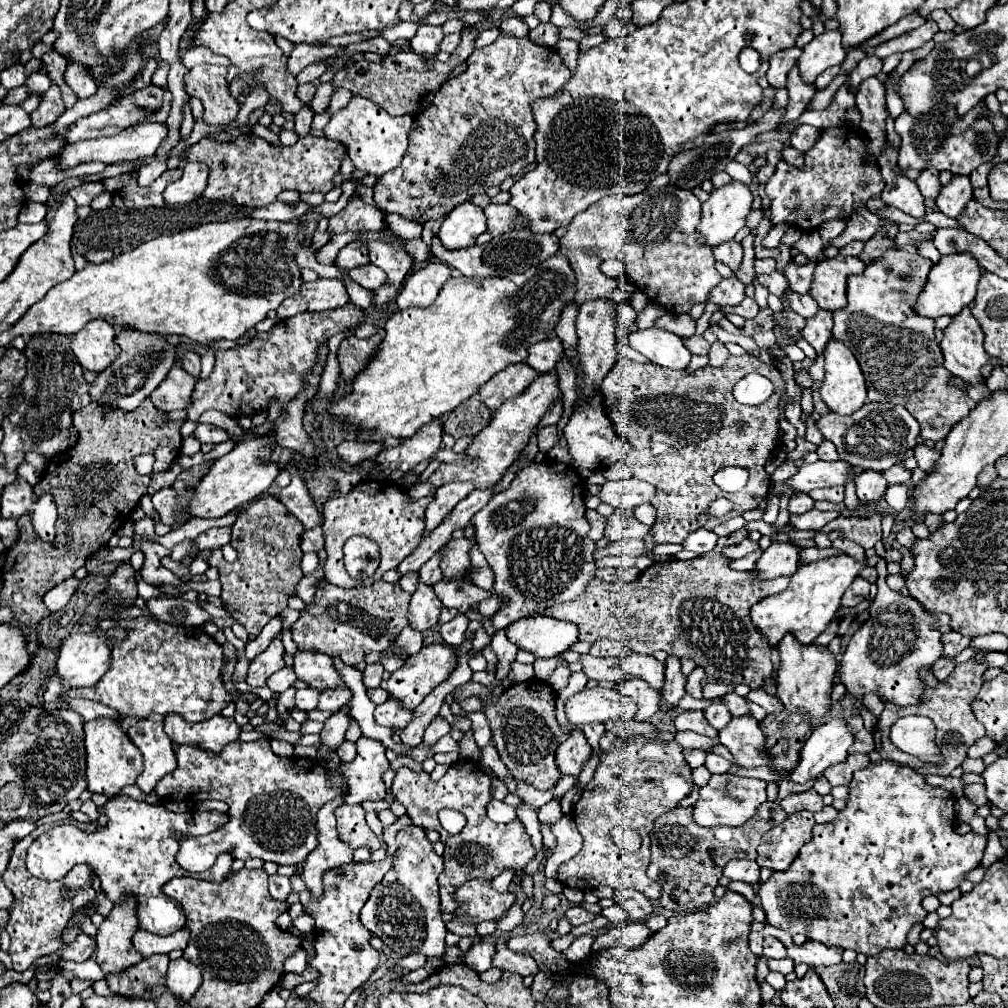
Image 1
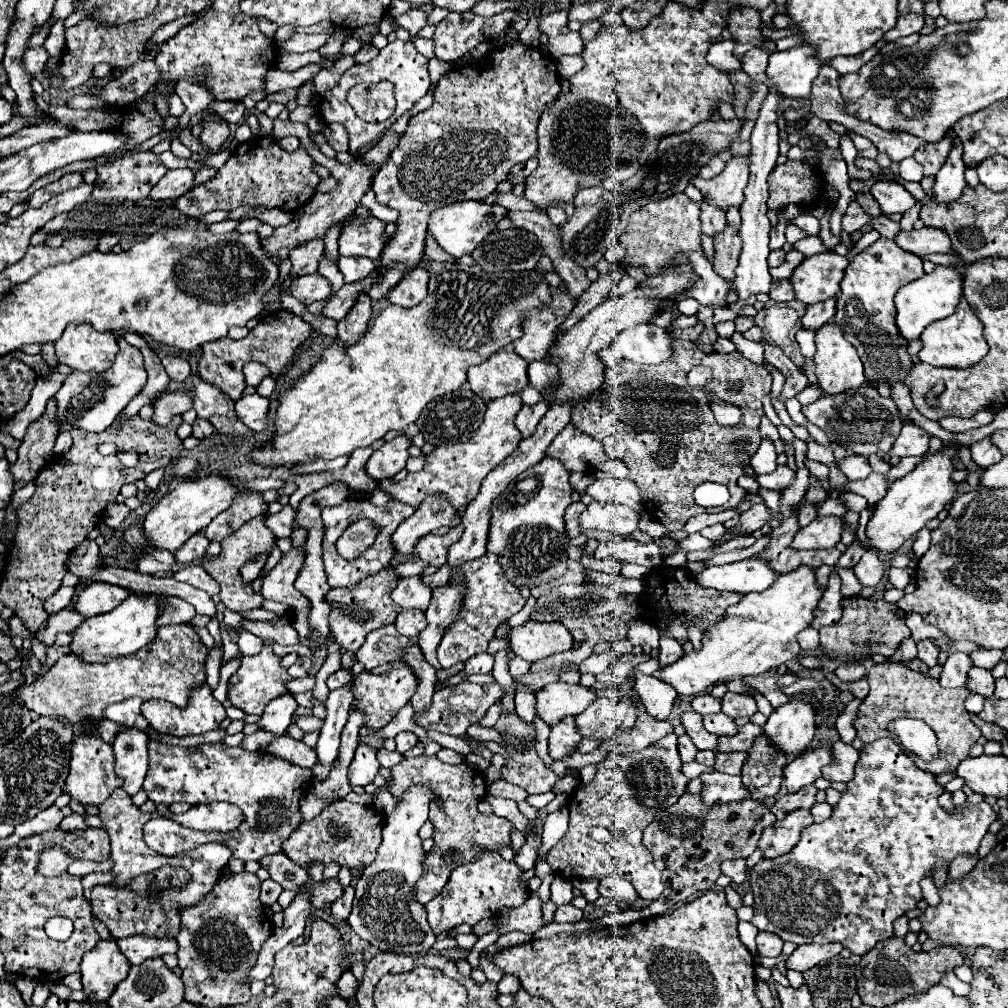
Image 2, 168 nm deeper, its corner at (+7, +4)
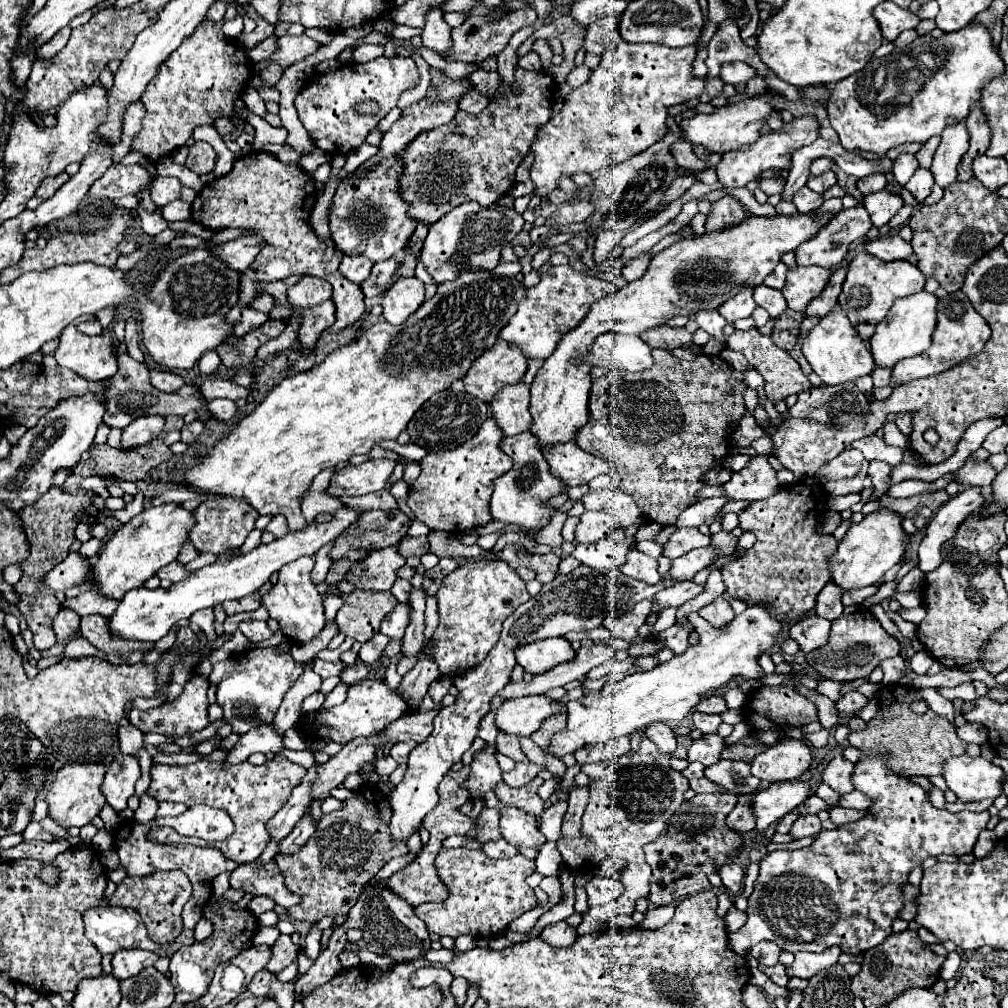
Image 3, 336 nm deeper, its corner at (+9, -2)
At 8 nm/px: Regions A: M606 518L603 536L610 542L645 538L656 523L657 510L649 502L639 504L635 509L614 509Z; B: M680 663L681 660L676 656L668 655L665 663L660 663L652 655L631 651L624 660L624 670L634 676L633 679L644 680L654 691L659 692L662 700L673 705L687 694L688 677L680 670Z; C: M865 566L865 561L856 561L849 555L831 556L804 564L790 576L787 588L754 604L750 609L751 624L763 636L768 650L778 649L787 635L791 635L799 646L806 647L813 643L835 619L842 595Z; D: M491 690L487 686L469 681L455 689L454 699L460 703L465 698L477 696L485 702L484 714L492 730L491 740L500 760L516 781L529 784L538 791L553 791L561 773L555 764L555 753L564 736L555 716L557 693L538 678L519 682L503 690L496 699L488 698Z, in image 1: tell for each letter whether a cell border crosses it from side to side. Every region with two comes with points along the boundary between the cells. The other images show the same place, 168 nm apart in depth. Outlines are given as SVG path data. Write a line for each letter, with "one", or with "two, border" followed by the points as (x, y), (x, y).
A: two, border (633, 509), (635, 517), (650, 528)
B: two, border (665, 663), (664, 682), (660, 693)
C: one
D: one

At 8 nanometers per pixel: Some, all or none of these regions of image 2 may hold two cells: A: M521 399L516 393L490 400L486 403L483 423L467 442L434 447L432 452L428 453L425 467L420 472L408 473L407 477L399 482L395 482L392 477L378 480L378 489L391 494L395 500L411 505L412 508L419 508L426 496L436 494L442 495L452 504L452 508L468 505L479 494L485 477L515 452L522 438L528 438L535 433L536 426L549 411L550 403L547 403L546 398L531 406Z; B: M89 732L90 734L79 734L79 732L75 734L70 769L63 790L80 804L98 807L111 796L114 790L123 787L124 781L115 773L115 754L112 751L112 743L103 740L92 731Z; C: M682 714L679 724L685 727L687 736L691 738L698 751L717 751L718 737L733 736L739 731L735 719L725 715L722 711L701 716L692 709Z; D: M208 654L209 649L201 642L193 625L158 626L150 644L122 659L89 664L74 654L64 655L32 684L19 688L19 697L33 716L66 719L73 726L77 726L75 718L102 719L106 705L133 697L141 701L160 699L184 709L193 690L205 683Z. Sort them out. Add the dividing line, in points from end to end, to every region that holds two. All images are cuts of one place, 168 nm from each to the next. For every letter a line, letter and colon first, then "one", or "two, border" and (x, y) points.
A: two, border (524, 403), (514, 419), (514, 425), (522, 437)
B: one
C: two, border (702, 716), (703, 725), (717, 737)
D: one

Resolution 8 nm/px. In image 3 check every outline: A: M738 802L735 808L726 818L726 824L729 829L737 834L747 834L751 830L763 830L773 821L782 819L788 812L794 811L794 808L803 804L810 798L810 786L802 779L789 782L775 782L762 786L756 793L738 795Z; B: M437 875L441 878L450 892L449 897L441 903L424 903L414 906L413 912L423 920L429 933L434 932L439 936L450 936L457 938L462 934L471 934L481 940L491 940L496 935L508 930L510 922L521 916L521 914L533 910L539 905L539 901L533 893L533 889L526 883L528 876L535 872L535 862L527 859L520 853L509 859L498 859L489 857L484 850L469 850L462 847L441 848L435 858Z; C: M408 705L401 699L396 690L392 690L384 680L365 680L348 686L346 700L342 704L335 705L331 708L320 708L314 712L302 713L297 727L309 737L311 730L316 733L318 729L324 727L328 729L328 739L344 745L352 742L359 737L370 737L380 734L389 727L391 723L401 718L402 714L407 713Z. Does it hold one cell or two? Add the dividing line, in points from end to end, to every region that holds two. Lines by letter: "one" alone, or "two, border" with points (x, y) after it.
A: two, border (753, 793), (750, 799), (750, 806), (756, 828)
B: one
C: one

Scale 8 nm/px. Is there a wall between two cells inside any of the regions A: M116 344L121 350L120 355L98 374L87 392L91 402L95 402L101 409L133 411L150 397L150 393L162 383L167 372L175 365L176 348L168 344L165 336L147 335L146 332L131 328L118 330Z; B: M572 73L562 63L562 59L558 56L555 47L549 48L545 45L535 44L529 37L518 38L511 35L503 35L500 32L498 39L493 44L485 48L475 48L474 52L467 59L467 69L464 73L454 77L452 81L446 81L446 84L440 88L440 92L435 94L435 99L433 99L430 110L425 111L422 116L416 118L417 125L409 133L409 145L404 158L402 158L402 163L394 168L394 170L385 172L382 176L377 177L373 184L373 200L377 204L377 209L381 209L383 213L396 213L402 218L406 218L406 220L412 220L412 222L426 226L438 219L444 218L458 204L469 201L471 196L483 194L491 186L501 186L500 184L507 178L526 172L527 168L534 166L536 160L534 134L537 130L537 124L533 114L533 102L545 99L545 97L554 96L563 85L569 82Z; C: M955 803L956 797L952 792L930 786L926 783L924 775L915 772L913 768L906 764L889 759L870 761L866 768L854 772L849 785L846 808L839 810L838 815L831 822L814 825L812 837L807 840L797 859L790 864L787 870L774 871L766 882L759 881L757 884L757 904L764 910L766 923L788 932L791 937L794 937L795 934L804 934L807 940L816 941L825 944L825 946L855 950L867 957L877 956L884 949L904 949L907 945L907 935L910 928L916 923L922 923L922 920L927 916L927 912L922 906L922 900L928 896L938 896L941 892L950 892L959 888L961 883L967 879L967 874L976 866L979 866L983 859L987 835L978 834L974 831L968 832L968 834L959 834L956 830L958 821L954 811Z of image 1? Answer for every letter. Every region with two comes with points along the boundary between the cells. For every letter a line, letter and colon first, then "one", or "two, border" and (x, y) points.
A: one
B: one
C: one

